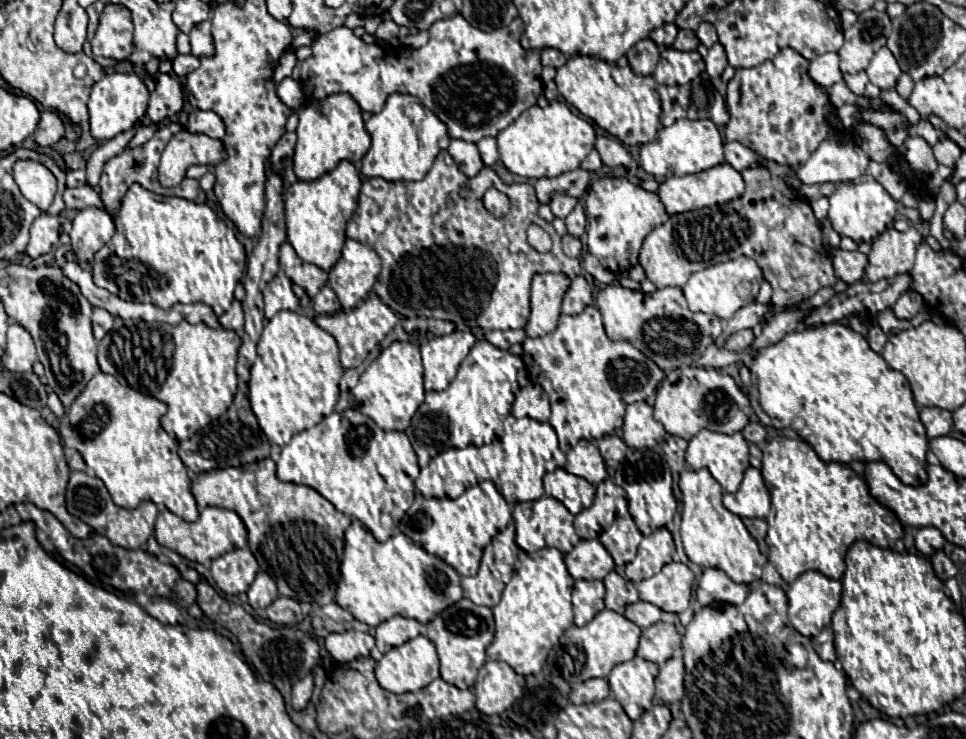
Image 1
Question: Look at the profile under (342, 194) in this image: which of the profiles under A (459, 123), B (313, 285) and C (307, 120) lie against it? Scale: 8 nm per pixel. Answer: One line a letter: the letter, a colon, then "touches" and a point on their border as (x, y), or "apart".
A: apart
B: touches (303, 259)
C: touches (327, 171)

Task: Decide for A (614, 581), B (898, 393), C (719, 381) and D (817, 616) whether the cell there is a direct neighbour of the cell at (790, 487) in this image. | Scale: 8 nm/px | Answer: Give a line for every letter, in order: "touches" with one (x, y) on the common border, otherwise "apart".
A: apart
B: touches (818, 455)
C: apart
D: touches (816, 571)

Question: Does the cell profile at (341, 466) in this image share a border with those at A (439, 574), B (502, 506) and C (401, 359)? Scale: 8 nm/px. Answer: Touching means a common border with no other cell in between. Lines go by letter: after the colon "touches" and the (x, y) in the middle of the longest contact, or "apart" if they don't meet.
A: touches (369, 530)
B: touches (406, 511)
C: touches (375, 423)

